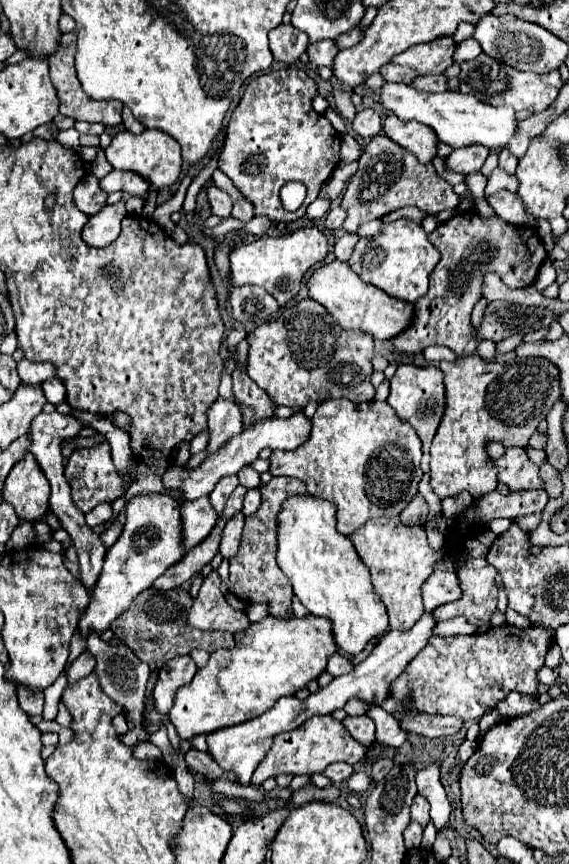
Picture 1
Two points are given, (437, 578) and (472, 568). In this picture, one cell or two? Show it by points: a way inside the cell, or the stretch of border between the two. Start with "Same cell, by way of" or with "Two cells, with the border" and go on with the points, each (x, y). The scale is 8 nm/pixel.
Two cells, with the border (432, 613), (438, 606), (443, 606), (444, 604), (455, 602), (456, 600), (459, 600), (461, 598), (461, 581), (457, 579), (456, 573)

